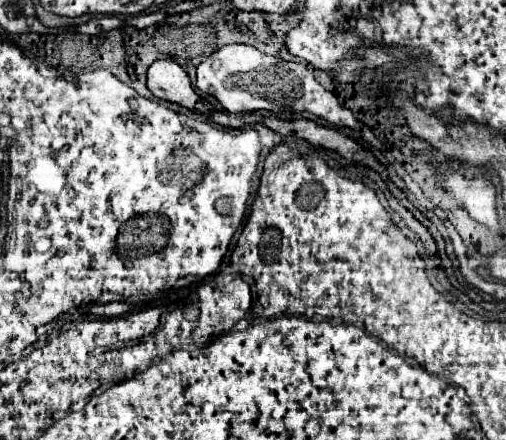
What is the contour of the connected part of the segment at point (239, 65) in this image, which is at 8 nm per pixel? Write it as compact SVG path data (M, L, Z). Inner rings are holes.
M226 45L212 53L198 65L196 87L216 97L228 113L310 113L330 121L332 125L360 131L360 123L354 113L350 109L344 109L338 99L314 79L306 65L266 55L252 45Z

